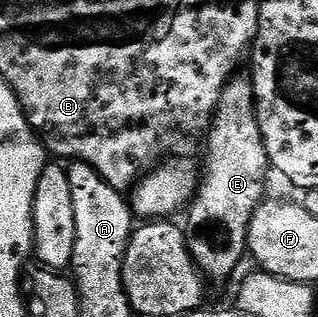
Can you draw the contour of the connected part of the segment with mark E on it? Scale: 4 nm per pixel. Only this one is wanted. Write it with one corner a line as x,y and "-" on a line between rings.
235,75
226,82
224,91
220,95
220,103
218,104
218,110
214,112
214,120
210,123
208,130
208,136
206,141
206,173
201,174
198,188
194,195
194,200
190,202
188,208
185,210
184,216
186,216
186,225
184,224
184,232
186,234
186,246
188,251
192,255
194,265
202,274
203,278
207,282
213,283
213,281
226,281
234,273
234,268
241,263
242,260
247,260
248,250
246,248
246,239
248,235
248,227
250,226
250,220
254,212
258,210
259,205
262,204
266,193
266,172
271,172
272,166
268,159
268,151
264,147
264,139
260,135
260,123
258,122
258,110
256,108
256,102
254,99
254,83
249,76
242,77
243,75

